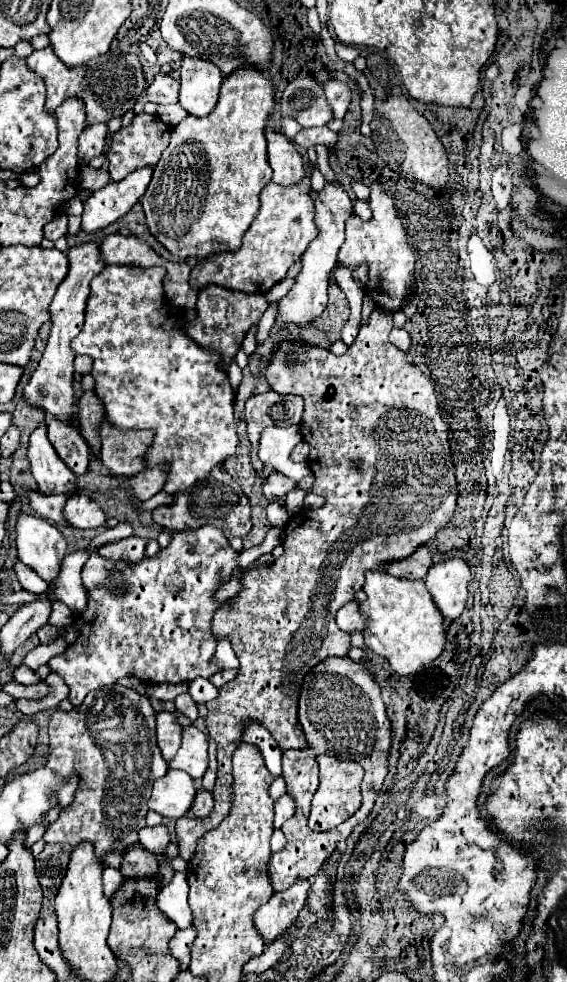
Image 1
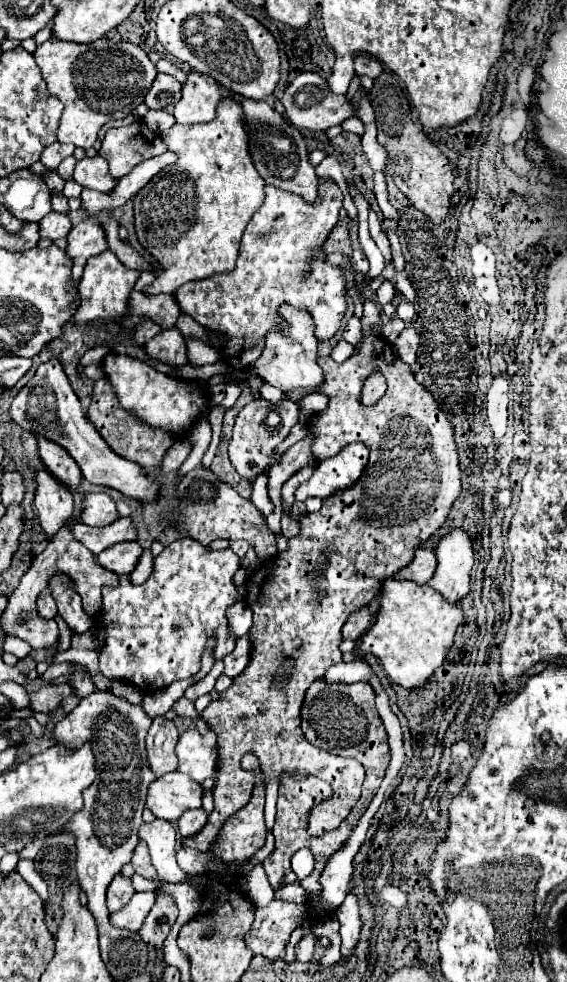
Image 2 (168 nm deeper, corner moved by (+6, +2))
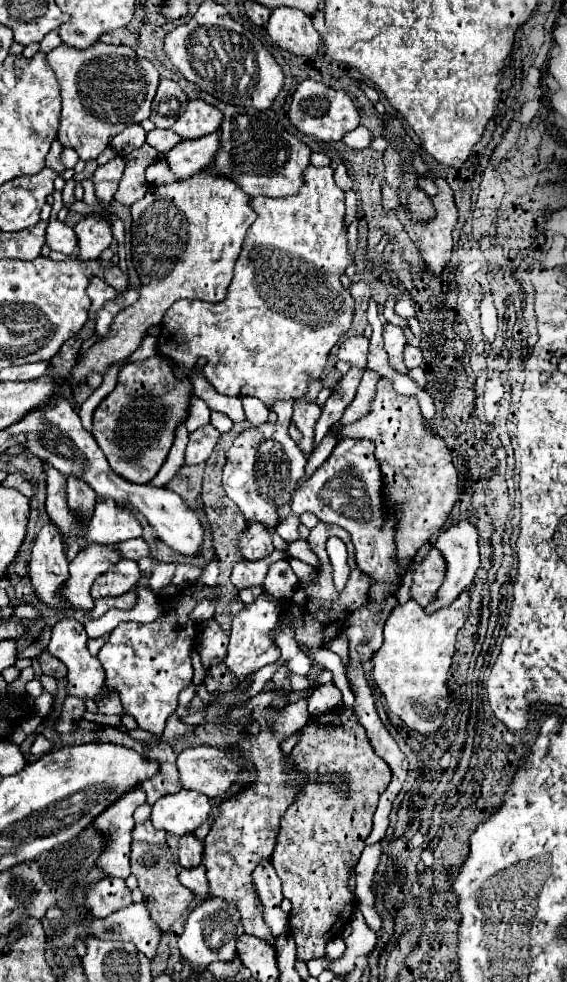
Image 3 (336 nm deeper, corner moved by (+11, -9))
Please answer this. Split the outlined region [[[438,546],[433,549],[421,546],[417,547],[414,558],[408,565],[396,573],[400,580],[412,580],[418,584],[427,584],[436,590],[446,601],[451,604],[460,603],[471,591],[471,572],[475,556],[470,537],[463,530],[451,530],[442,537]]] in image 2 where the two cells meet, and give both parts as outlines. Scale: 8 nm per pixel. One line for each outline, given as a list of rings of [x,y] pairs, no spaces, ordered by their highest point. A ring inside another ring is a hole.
[[[451,530],[435,548],[437,566],[428,585],[451,604],[460,603],[471,591],[475,556],[470,537],[463,530]]]
[[[425,546],[417,547],[412,561],[399,570],[395,578],[427,584],[432,578],[436,566],[435,551]]]

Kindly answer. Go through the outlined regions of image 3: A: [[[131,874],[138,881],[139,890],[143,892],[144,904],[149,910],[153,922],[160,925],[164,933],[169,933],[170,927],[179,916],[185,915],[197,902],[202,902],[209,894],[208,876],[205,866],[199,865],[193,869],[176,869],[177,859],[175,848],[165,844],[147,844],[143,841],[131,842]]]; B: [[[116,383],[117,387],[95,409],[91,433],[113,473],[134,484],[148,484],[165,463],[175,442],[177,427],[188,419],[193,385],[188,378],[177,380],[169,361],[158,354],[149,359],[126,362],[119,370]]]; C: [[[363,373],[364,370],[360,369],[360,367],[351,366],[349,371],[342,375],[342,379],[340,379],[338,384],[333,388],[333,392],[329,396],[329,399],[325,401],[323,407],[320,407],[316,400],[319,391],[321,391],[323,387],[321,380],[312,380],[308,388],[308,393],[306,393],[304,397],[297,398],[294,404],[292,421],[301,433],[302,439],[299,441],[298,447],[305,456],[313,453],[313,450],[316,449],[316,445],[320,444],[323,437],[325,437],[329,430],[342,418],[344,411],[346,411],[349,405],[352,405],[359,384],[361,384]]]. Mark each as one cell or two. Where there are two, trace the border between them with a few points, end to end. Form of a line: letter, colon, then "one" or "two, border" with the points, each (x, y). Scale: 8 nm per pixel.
A: two, border (178, 875), (178, 880), (192, 893), (197, 901)
B: one
C: two, border (321, 407), (314, 425), (313, 443), (315, 446)

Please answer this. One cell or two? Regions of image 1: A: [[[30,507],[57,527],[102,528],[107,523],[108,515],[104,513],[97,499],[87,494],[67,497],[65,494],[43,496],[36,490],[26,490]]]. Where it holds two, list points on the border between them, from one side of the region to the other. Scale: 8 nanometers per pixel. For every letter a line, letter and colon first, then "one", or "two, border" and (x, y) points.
A: two, border (67, 497), (64, 500), (62, 511), (64, 520), (69, 525)

